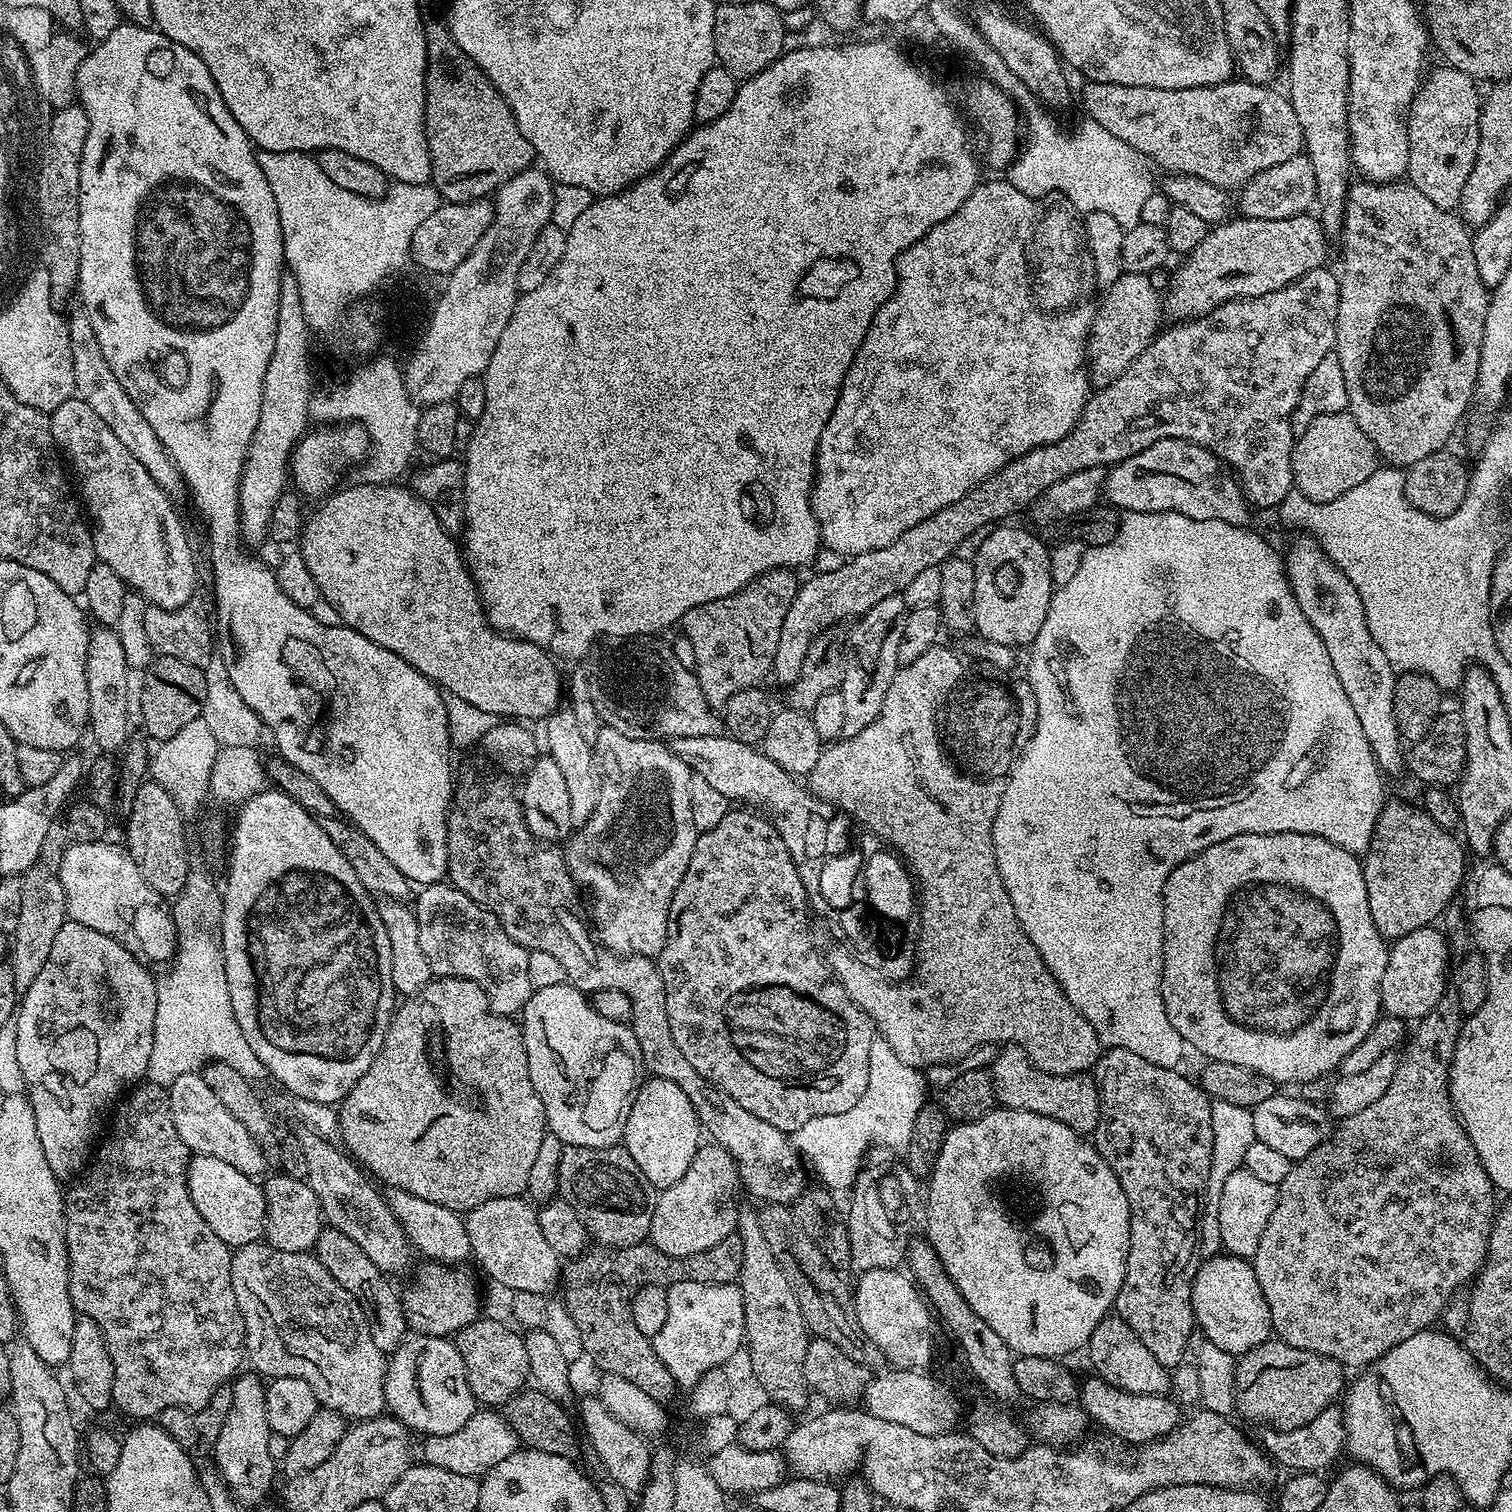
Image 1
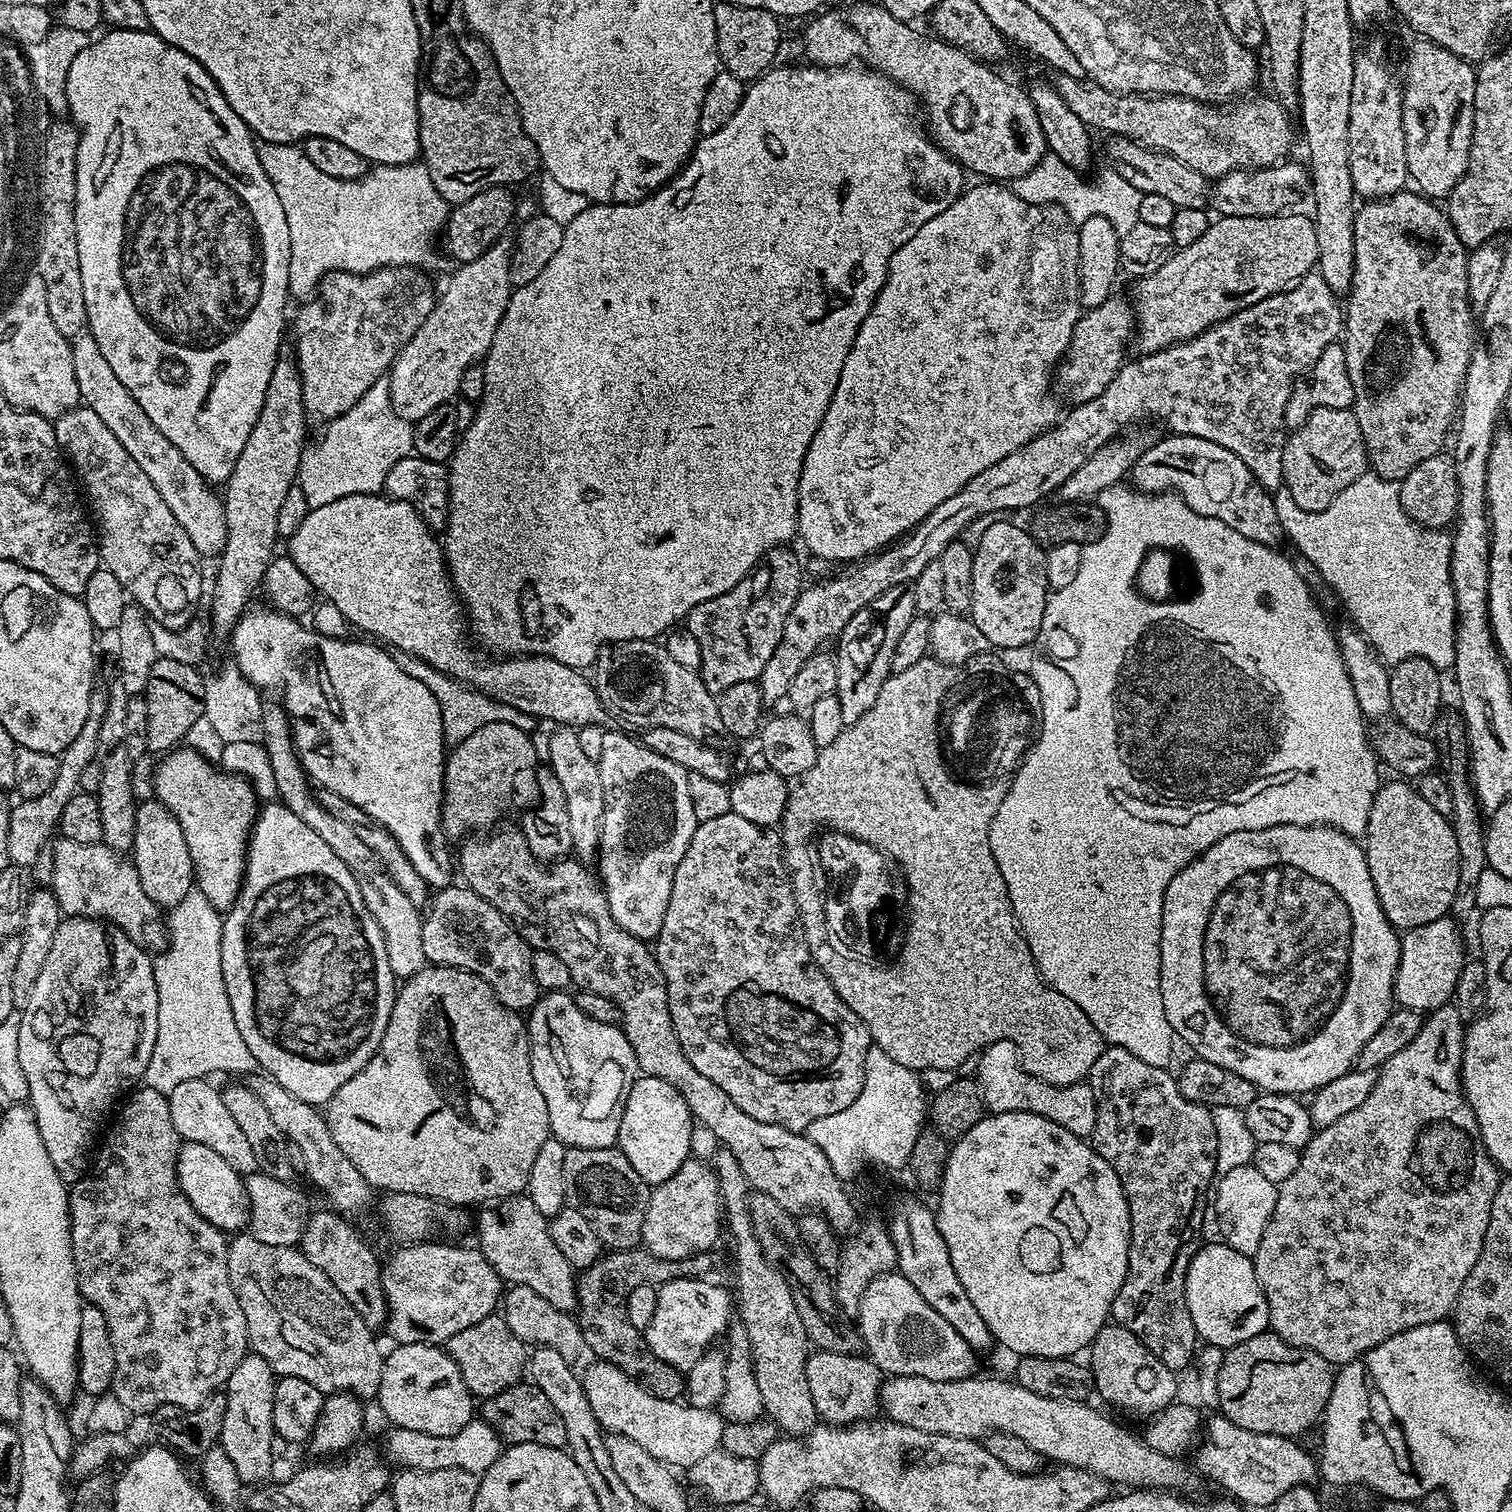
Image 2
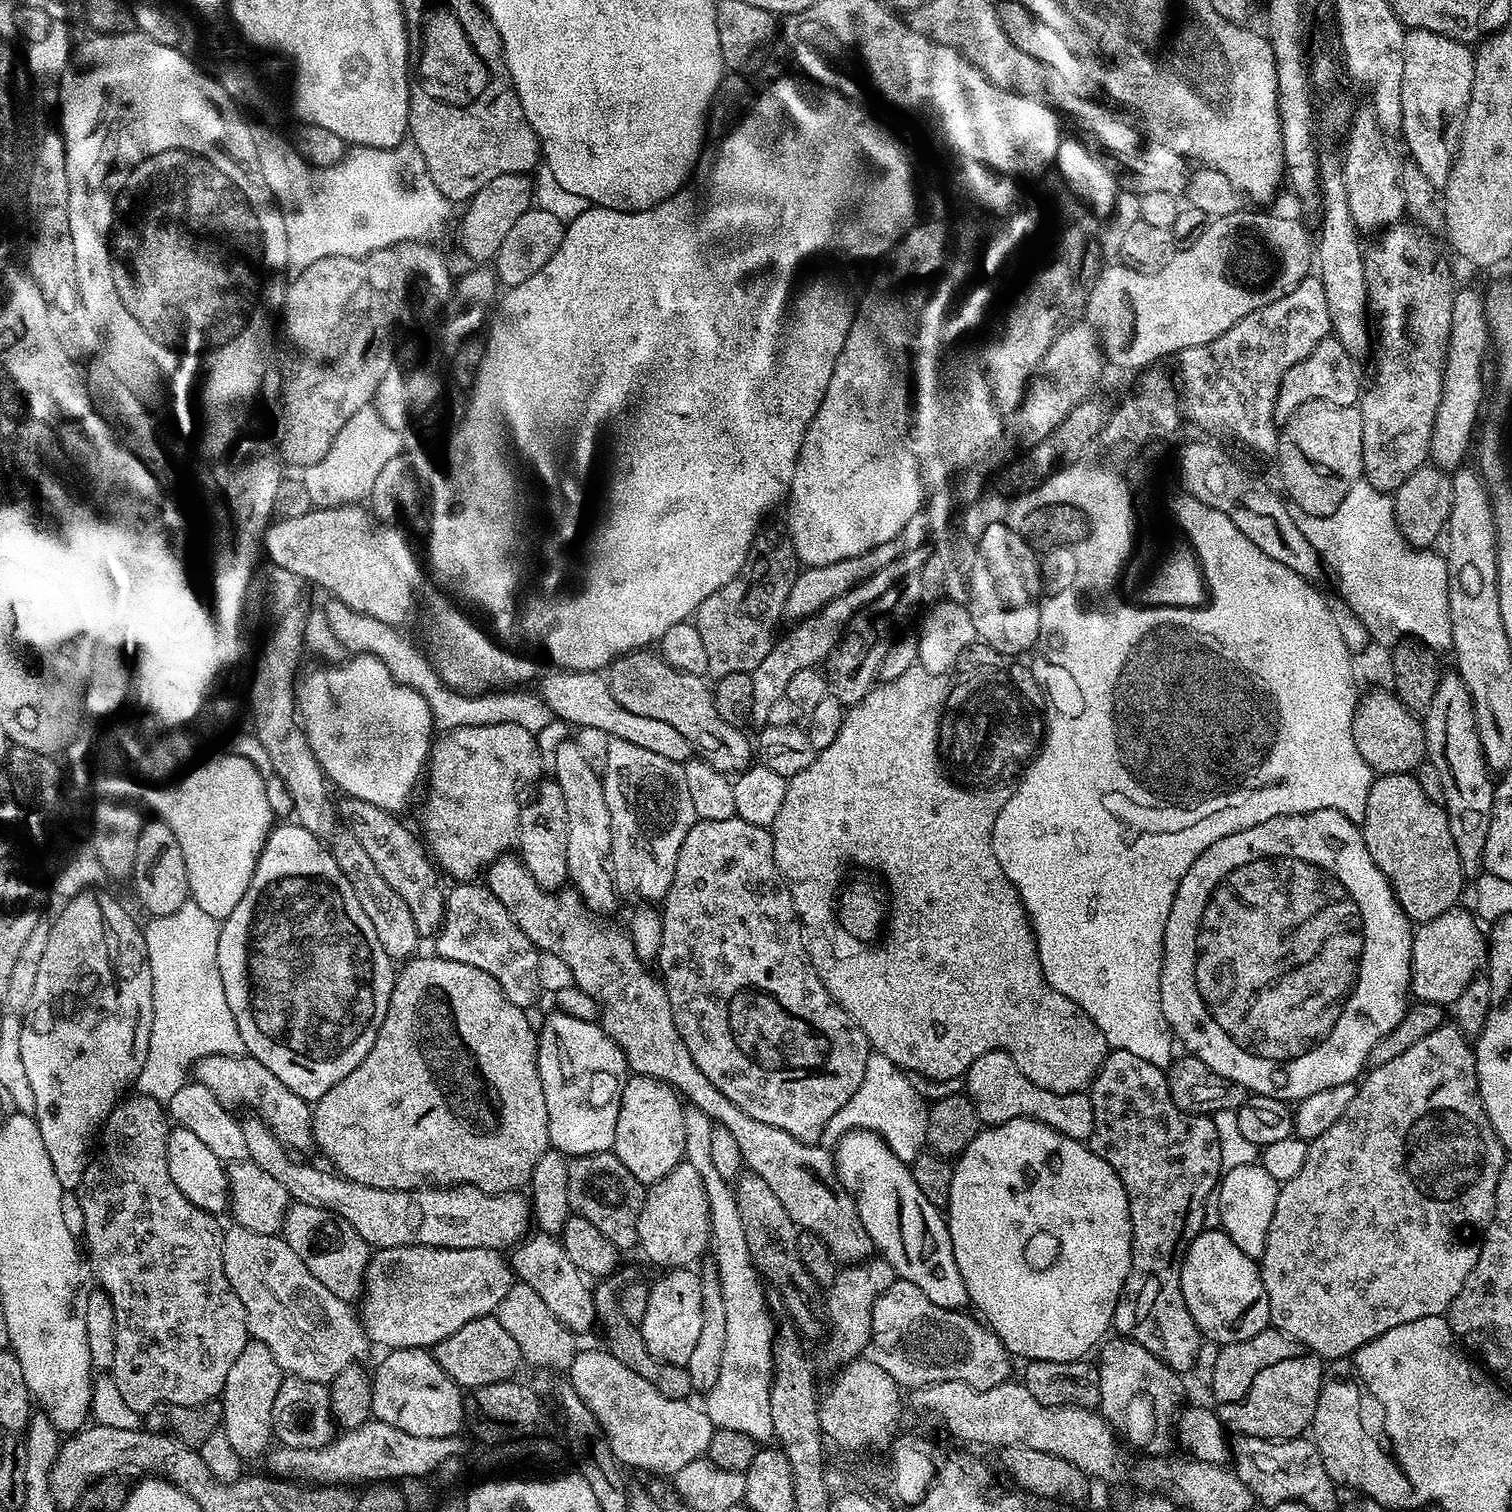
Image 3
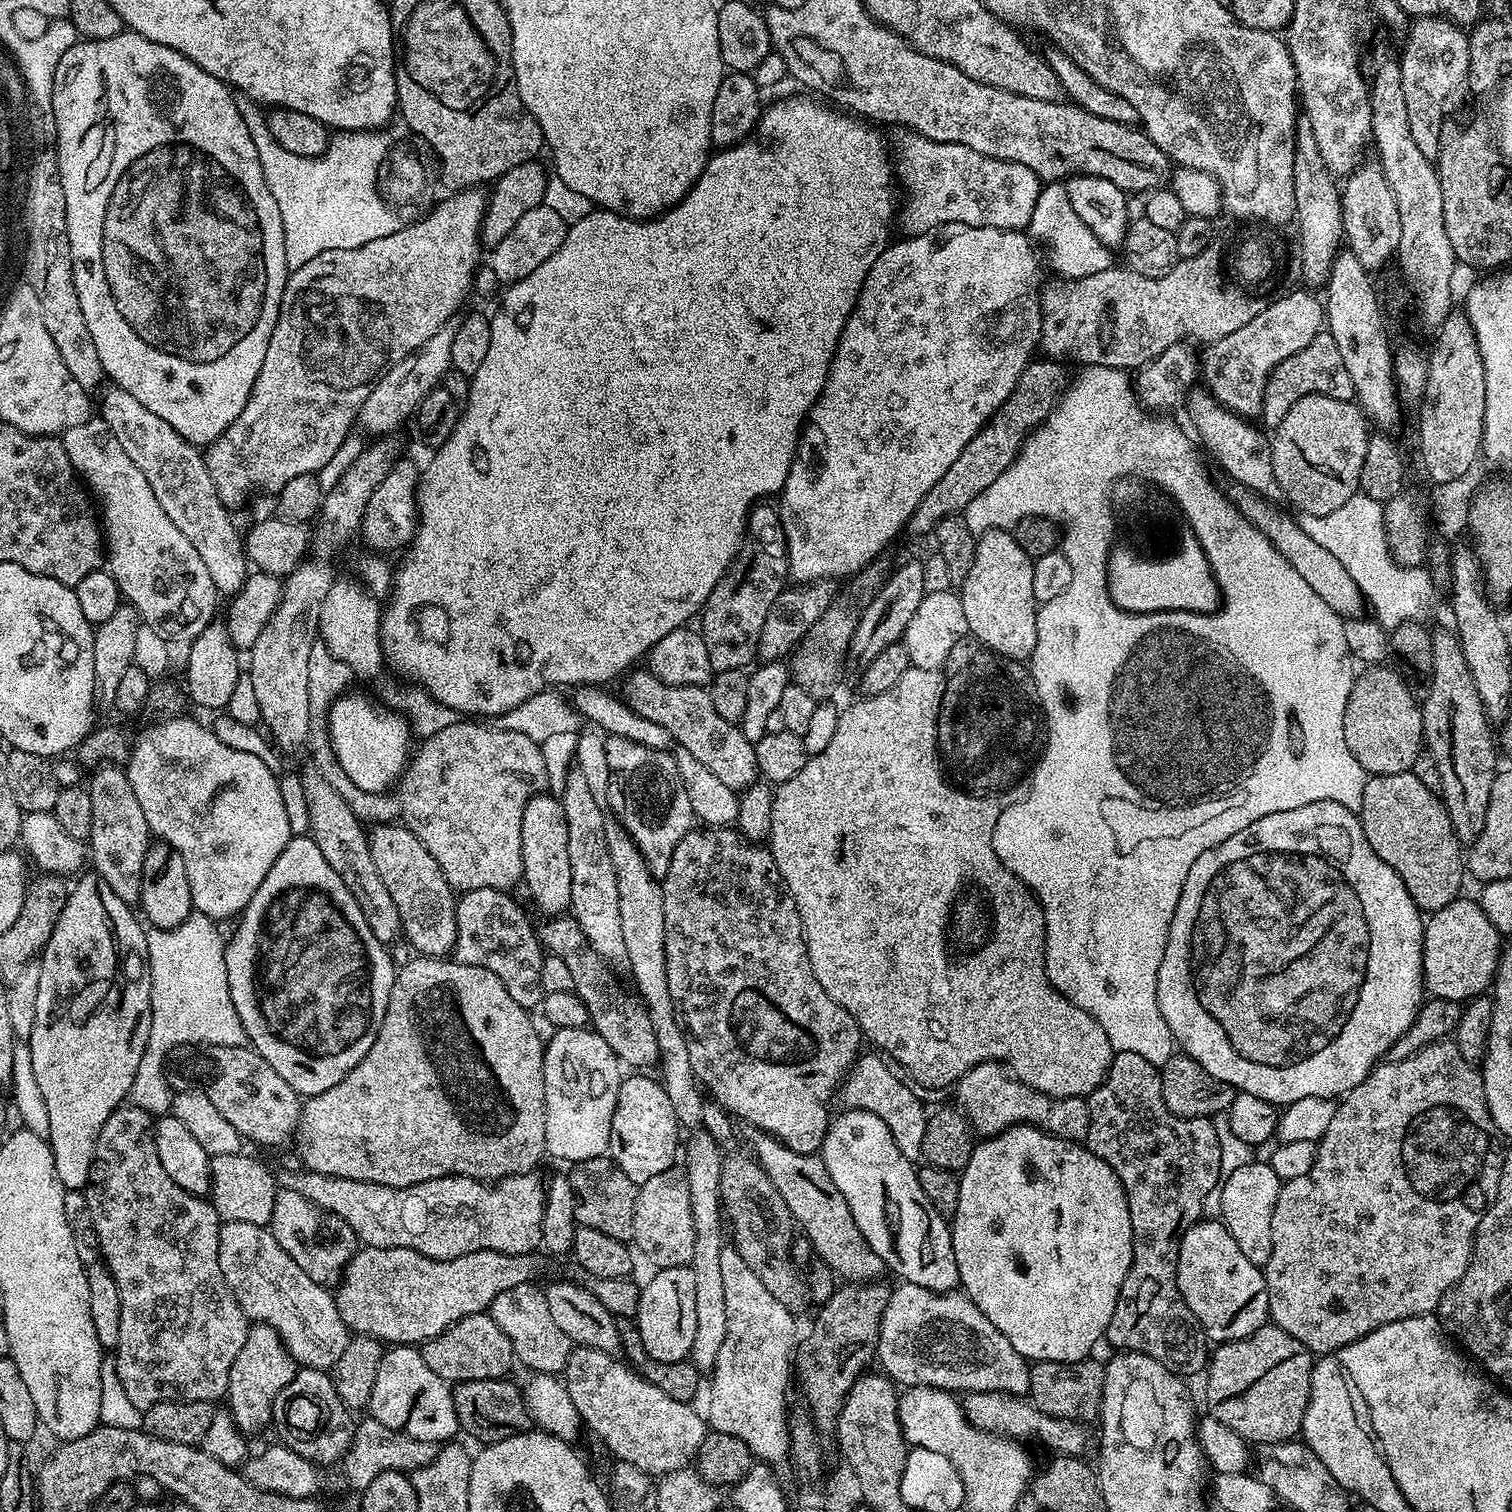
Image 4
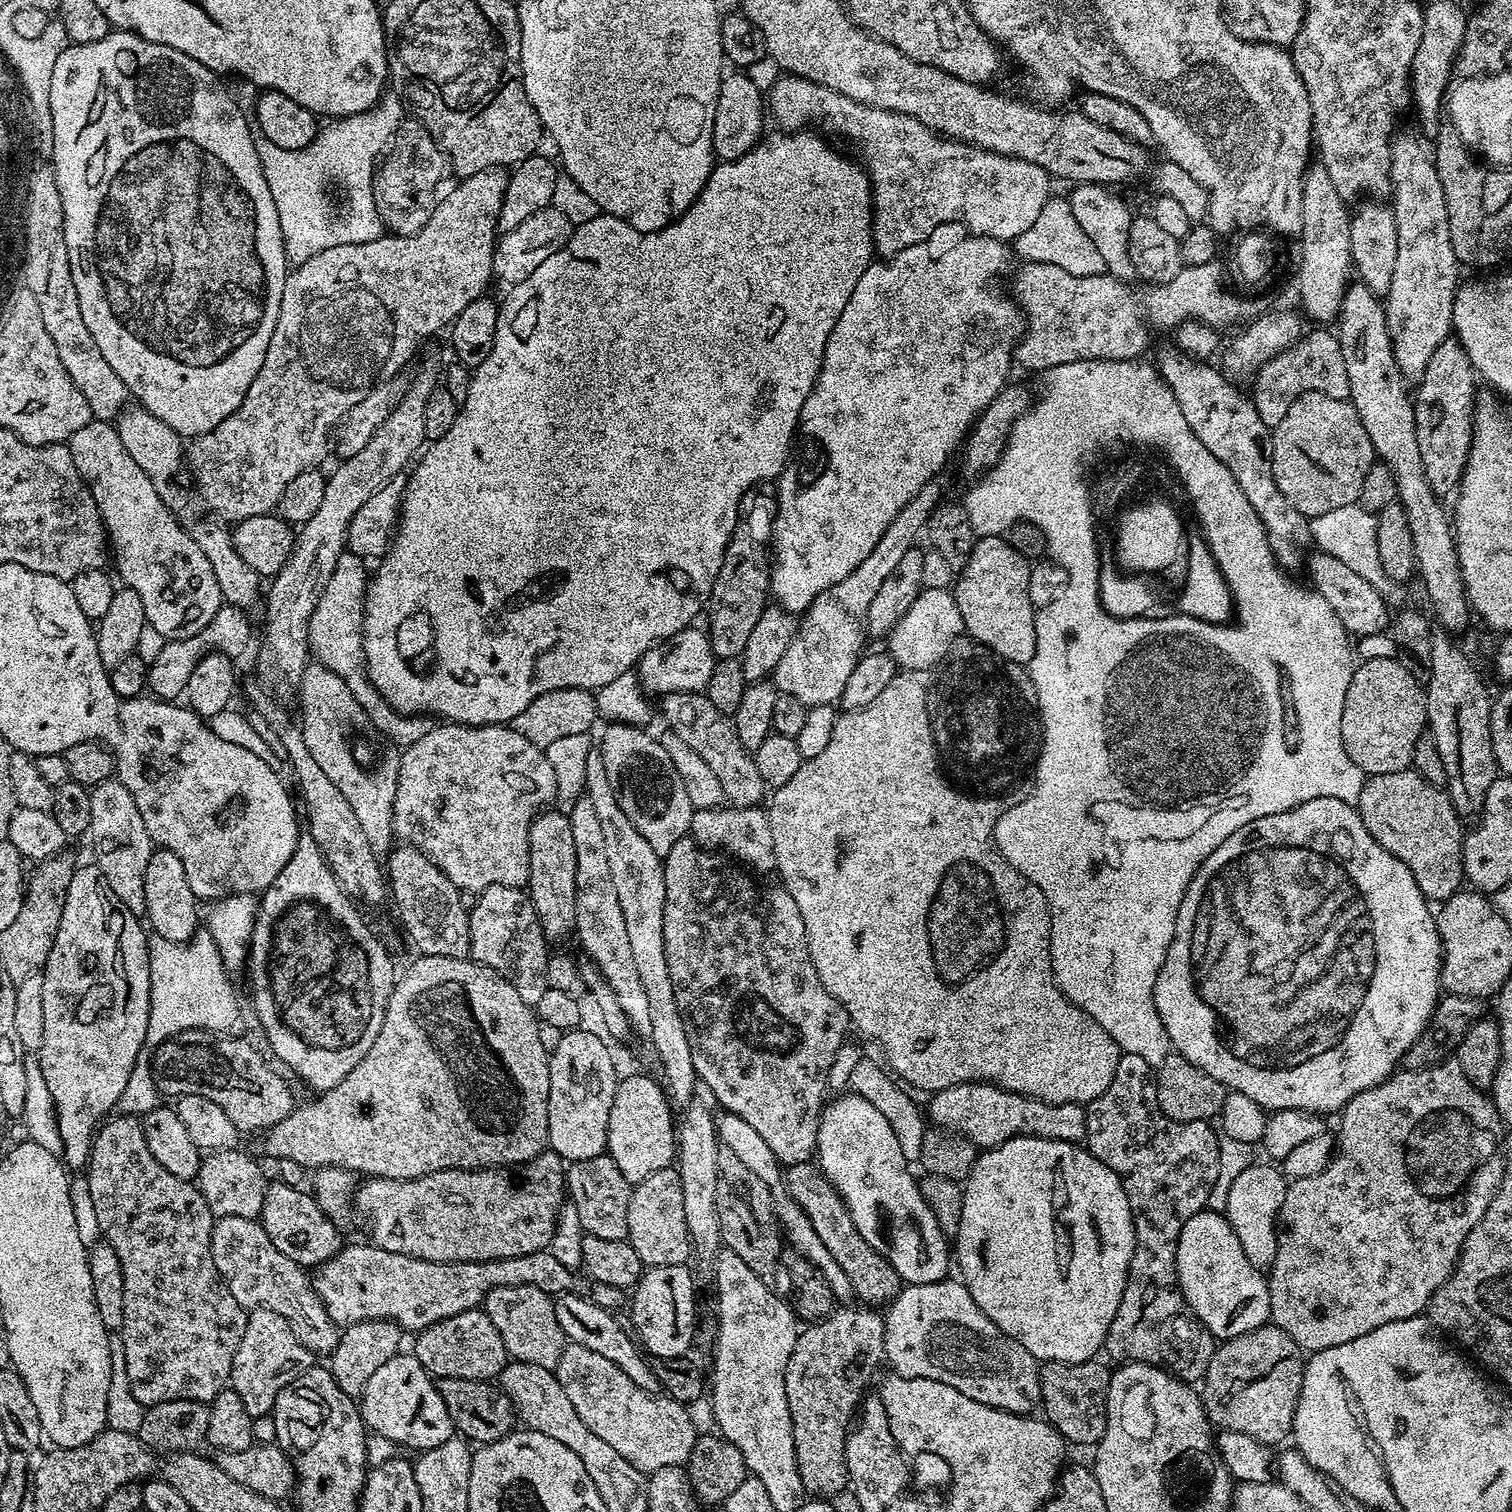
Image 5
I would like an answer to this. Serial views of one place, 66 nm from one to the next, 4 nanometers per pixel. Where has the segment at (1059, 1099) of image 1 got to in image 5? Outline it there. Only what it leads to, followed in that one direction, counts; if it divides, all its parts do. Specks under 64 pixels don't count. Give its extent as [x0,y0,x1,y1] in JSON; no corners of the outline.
[926,1082,1088,1150]

